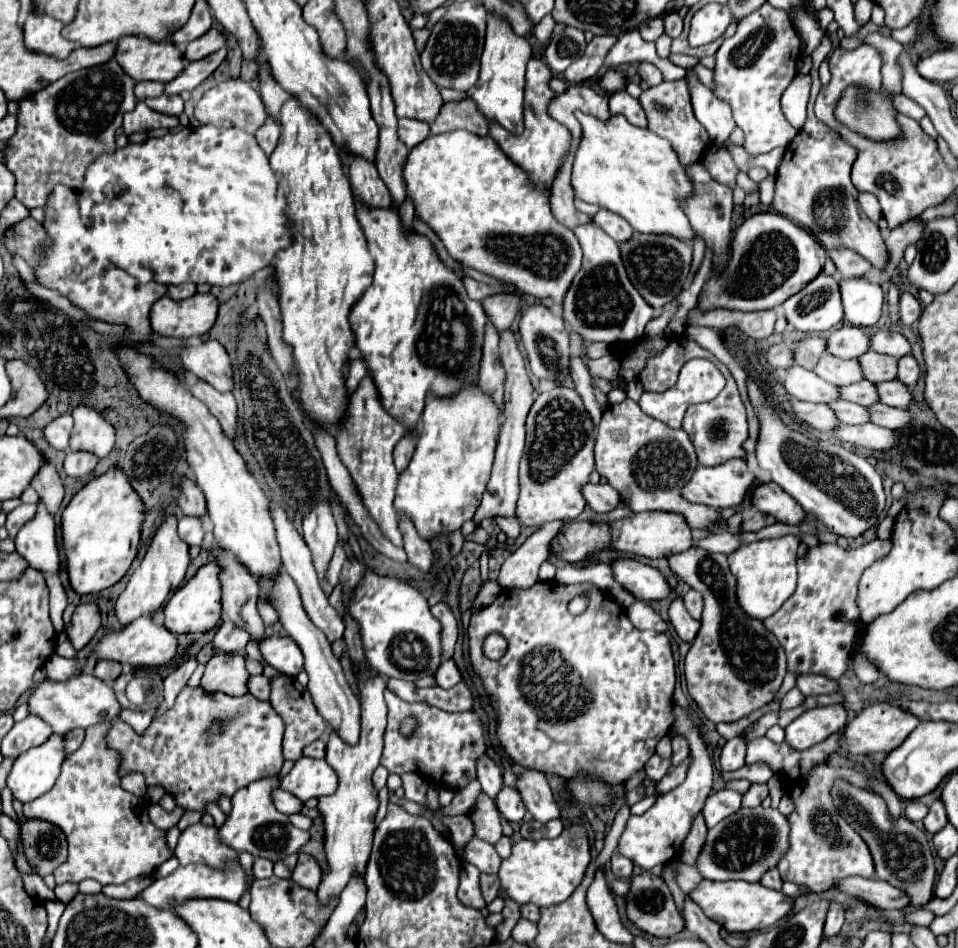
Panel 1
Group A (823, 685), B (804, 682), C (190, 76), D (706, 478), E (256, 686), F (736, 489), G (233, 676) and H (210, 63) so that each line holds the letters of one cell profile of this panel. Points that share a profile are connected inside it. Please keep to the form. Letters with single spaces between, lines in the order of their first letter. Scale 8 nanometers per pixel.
A B
C H
D F
E
G

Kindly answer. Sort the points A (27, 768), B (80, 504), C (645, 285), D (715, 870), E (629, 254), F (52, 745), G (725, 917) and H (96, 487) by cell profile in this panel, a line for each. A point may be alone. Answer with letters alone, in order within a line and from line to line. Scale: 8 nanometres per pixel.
A F
B H
C E
D
G

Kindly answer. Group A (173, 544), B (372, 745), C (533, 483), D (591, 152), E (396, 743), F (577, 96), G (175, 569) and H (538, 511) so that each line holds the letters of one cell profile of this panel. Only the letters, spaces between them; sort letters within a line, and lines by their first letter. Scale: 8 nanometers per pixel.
A G
B
C H
D
E
F

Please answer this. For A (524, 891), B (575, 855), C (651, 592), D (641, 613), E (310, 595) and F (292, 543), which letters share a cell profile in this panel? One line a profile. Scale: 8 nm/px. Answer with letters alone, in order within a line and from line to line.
A B
C
D
E F

